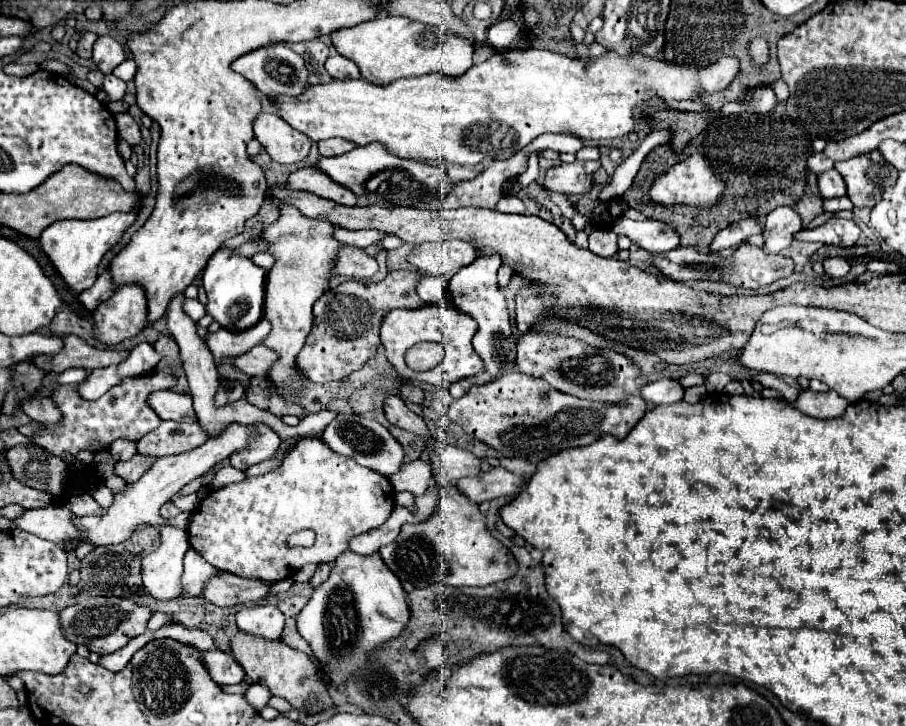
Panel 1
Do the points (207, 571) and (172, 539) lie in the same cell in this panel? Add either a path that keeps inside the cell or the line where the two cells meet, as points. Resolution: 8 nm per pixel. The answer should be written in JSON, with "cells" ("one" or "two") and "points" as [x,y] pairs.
{"cells":"two","points":[[181,597],[181,595],[185,593],[185,587],[182,586],[181,581],[182,574],[184,573],[184,556],[191,547]]}

